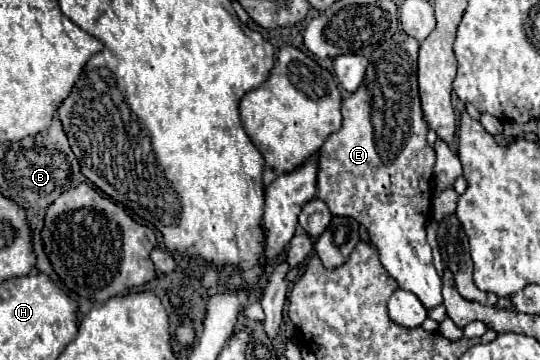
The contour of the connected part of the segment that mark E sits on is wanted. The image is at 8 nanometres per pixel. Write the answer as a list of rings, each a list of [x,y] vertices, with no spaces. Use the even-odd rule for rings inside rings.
[[[406,33],[392,35],[390,41],[380,45],[370,59],[366,77],[358,91],[342,101],[342,129],[332,133],[318,153],[318,197],[328,205],[332,215],[356,217],[362,221],[370,235],[370,243],[378,249],[380,263],[398,281],[400,289],[412,291],[422,305],[430,311],[442,303],[442,281],[432,265],[432,251],[426,241],[426,223],[432,207],[432,175],[434,175],[434,149],[426,141],[428,125],[424,121],[420,95],[418,95],[418,41]],[[366,189],[364,197],[358,199],[360,191]]]

